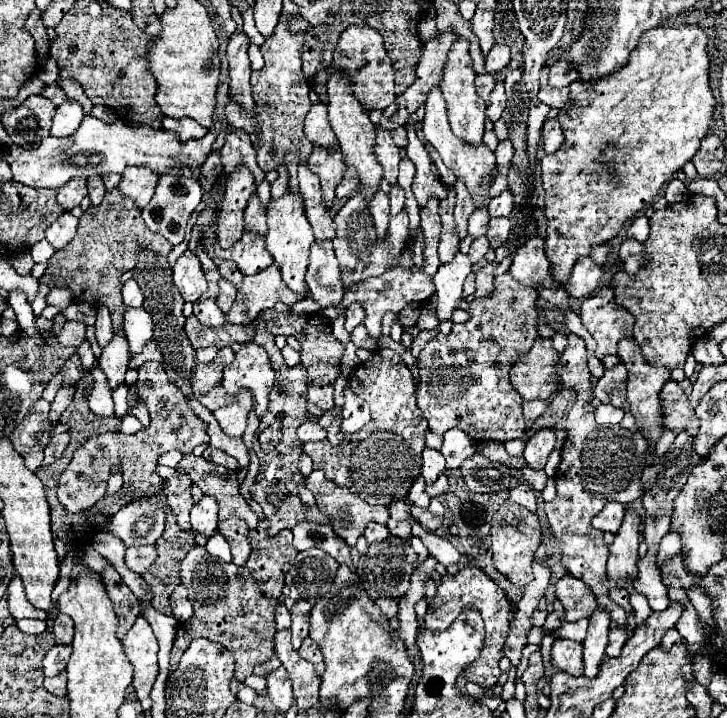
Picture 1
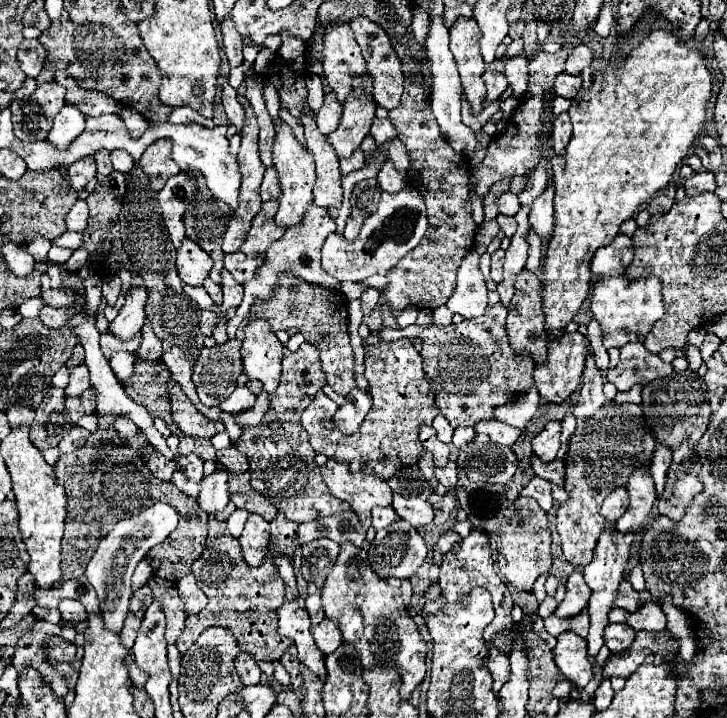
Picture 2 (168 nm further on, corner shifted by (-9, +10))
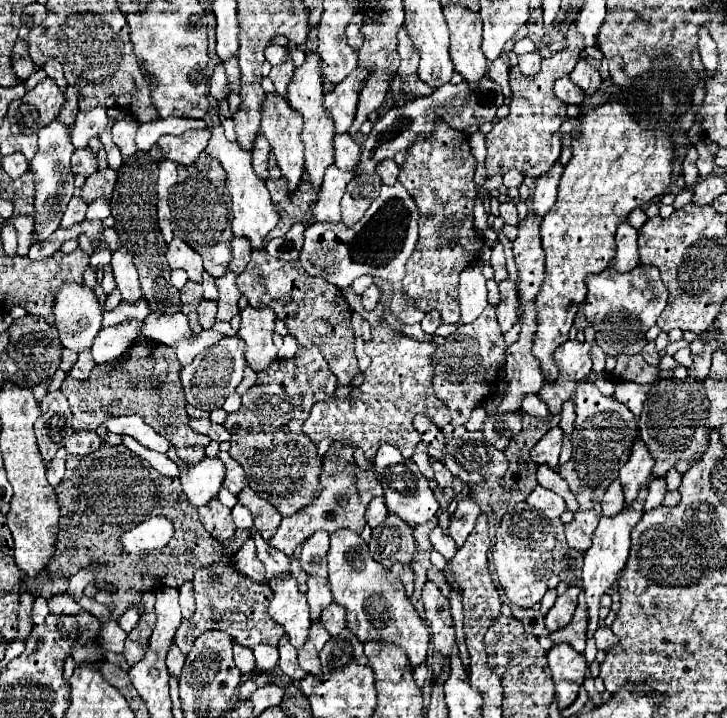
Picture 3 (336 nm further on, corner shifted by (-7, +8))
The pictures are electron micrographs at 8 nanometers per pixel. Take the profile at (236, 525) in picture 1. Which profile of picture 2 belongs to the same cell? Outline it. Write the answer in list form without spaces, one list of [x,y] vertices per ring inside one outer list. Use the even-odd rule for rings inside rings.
[[[252,514],[238,540],[242,544],[242,556],[246,564],[260,566],[266,556],[266,544],[270,540],[270,524],[262,516]]]

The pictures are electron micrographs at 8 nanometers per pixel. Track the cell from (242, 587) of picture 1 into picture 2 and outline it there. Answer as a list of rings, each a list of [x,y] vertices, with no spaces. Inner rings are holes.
[[[278,512],[276,520],[270,522],[270,548],[268,548],[264,564],[260,568],[250,568],[240,552],[240,544],[234,542],[230,536],[226,522],[216,520],[214,516],[208,518],[208,540],[202,556],[192,564],[192,572],[198,580],[200,590],[208,596],[208,604],[202,612],[186,618],[186,628],[180,634],[176,648],[180,654],[186,654],[186,650],[196,642],[202,630],[208,626],[224,626],[228,628],[240,646],[240,650],[254,656],[254,660],[260,664],[264,660],[278,660],[286,648],[290,646],[290,638],[280,636],[276,632],[278,616],[276,610],[284,602],[284,582],[278,576],[276,564],[272,554],[274,552],[286,552],[294,554],[298,544],[298,524],[286,520],[282,512]]]

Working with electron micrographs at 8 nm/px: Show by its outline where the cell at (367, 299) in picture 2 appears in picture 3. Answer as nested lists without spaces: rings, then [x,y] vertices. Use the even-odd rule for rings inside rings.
[[[372,284],[370,288],[366,288],[362,292],[362,306],[364,306],[364,310],[374,310],[378,300],[380,300],[380,290],[378,290],[376,284]]]

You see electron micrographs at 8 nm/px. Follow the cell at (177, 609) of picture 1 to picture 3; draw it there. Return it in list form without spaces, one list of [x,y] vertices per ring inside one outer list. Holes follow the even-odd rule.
[[[184,582],[180,586],[180,606],[182,606],[182,618],[190,618],[196,612],[196,600],[194,600],[192,582]]]

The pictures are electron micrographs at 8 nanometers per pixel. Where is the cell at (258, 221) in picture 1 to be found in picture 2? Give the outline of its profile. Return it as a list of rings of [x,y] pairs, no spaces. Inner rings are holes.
[[[266,168],[266,174],[264,174],[264,180],[262,180],[262,188],[260,188],[260,198],[262,202],[266,200],[272,200],[272,198],[278,198],[280,196],[280,184],[278,184],[278,172],[276,168]]]

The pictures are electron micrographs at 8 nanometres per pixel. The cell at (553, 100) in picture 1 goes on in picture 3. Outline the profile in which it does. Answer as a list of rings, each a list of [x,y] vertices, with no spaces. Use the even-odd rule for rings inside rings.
[[[568,76],[556,80],[554,92],[556,92],[556,96],[558,96],[564,104],[580,104],[580,102],[584,100],[584,92],[582,92]]]

